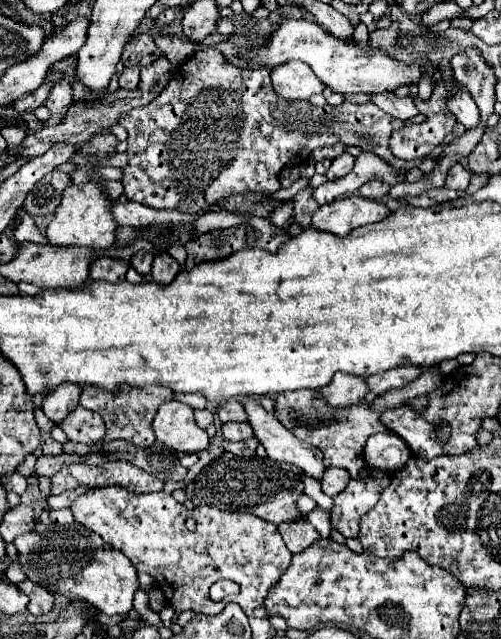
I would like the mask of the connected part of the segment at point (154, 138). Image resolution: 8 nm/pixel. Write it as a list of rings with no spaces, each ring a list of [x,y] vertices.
[[[207,47],[207,49],[201,49],[201,51],[195,51],[193,57],[183,65],[183,69],[171,79],[171,83],[167,85],[167,89],[155,99],[151,101],[149,105],[145,107],[139,107],[139,109],[133,109],[129,111],[129,115],[121,117],[119,123],[127,129],[129,133],[129,165],[123,169],[123,187],[125,187],[125,195],[129,197],[129,201],[137,201],[137,203],[145,203],[147,207],[153,207],[153,209],[177,209],[177,211],[183,211],[183,213],[191,213],[191,215],[197,215],[201,209],[207,209],[209,205],[215,205],[219,199],[225,199],[233,193],[247,193],[247,191],[265,191],[265,193],[275,193],[281,189],[281,183],[279,183],[279,173],[281,169],[285,167],[293,167],[293,165],[299,165],[303,161],[307,161],[307,157],[311,155],[311,151],[315,147],[331,147],[335,145],[337,141],[343,143],[343,145],[357,145],[361,151],[371,151],[375,153],[377,157],[381,157],[385,163],[389,163],[391,167],[395,169],[403,169],[403,171],[409,171],[413,167],[417,167],[417,161],[403,161],[403,159],[397,159],[393,157],[393,153],[389,151],[389,139],[391,139],[391,133],[395,129],[401,129],[405,125],[411,125],[411,121],[399,121],[399,119],[393,119],[391,115],[383,113],[379,107],[375,107],[373,103],[365,103],[365,105],[355,105],[355,103],[341,103],[337,107],[333,105],[323,105],[323,107],[315,107],[311,105],[309,101],[287,101],[287,99],[279,96],[271,85],[271,79],[269,79],[269,69],[245,69],[245,67],[237,67],[233,65],[219,49],[213,49],[213,47]]]

